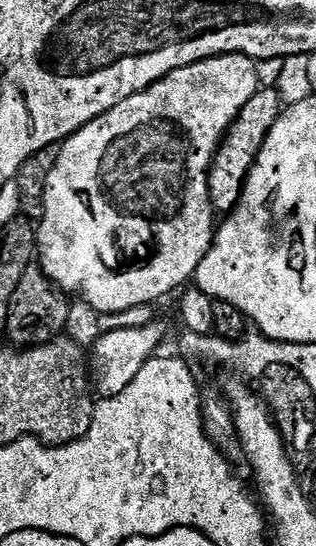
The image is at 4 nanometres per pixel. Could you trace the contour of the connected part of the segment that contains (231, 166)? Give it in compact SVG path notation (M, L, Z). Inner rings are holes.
M258 88L255 96L247 100L237 120L225 131L221 147L217 150L217 155L213 158L213 166L209 169L211 204L218 215L232 214L239 204L247 176L263 148L263 140L267 140L267 132L275 128L275 120L279 120L282 109L283 103L277 89Z

